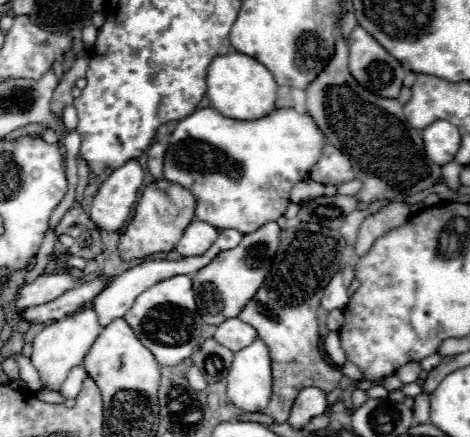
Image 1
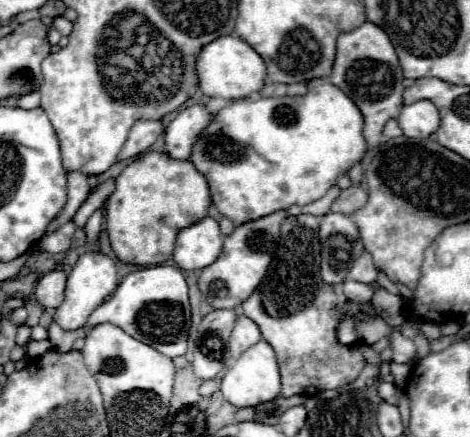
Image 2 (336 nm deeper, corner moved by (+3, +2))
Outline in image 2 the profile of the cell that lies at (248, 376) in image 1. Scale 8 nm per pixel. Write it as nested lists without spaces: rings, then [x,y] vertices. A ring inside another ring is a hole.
[[[261,339],[259,343],[249,347],[235,361],[235,365],[229,367],[229,371],[225,373],[225,377],[221,381],[221,393],[231,405],[235,405],[239,409],[241,407],[255,407],[259,403],[273,401],[281,393],[281,379],[279,379],[279,367],[277,367],[275,351],[265,339]]]

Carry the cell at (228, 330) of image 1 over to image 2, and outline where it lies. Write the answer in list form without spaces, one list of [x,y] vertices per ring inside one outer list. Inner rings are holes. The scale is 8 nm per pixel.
[[[241,315],[237,319],[237,325],[233,329],[231,341],[229,341],[229,351],[231,357],[237,359],[243,351],[247,351],[251,345],[255,345],[257,341],[261,341],[261,331],[257,327],[257,323],[253,323],[249,317]]]

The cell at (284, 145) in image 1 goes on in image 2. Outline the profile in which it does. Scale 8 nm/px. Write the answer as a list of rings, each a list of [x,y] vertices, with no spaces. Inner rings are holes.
[[[311,79],[307,87],[309,87],[309,91],[303,97],[253,97],[253,99],[245,97],[245,99],[231,101],[229,107],[221,109],[215,115],[215,119],[211,121],[211,125],[207,125],[207,129],[201,133],[201,137],[193,145],[191,161],[207,177],[209,189],[211,189],[211,199],[215,203],[215,207],[219,209],[221,215],[229,217],[235,225],[241,225],[241,223],[265,217],[265,215],[275,213],[279,209],[289,209],[291,205],[303,207],[303,205],[307,205],[311,201],[317,201],[319,197],[325,195],[325,191],[329,187],[333,187],[337,183],[337,177],[345,175],[367,153],[367,143],[365,143],[365,137],[363,137],[363,119],[361,119],[361,111],[357,111],[357,105],[339,87],[333,87],[333,83],[329,83],[327,79]]]

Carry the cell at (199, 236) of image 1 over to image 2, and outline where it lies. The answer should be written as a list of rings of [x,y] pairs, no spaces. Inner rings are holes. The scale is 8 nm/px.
[[[211,217],[183,229],[175,241],[173,259],[183,271],[197,271],[211,265],[223,247],[219,223]]]

